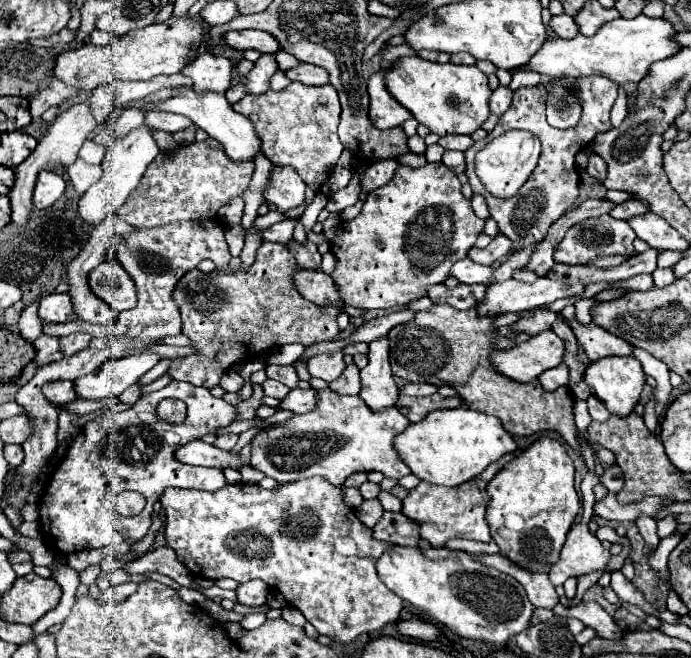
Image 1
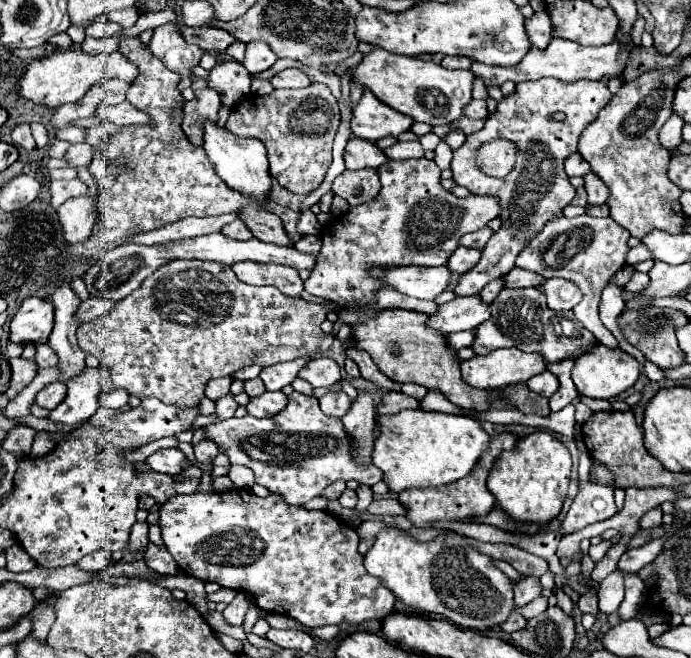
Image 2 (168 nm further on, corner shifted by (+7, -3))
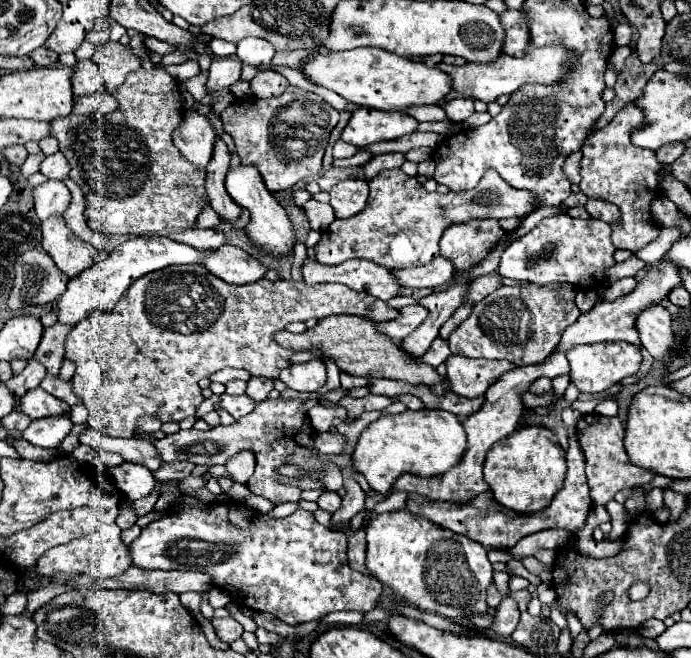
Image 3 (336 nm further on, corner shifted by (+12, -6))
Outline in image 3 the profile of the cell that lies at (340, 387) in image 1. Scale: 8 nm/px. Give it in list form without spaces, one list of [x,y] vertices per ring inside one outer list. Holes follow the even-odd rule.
[[[316,404],[310,408],[308,412],[310,420],[312,420],[312,426],[318,430],[318,432],[326,432],[334,426],[334,422],[340,422],[348,416],[348,412],[340,406],[340,404],[330,404],[330,406],[322,406],[322,404]]]

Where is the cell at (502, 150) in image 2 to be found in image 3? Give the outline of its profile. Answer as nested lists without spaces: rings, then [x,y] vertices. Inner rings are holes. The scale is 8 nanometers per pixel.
[[[400,168],[384,170],[368,184],[368,206],[352,218],[334,220],[328,230],[322,232],[322,238],[314,248],[318,262],[340,264],[350,258],[364,258],[386,268],[424,266],[440,254],[440,234],[452,224],[466,224],[468,220],[480,218],[522,218],[538,207],[531,192],[512,188],[494,168],[490,168],[480,184],[468,192],[428,192],[416,176],[404,174]]]

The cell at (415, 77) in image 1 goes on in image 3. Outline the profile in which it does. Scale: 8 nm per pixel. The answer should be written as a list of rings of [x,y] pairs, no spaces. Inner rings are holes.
[[[354,48],[334,52],[330,56],[320,52],[302,68],[302,72],[312,82],[334,90],[344,100],[376,110],[404,112],[410,106],[442,106],[446,104],[446,94],[452,90],[448,74],[440,72],[440,68],[428,68],[422,62],[384,52],[380,48]]]

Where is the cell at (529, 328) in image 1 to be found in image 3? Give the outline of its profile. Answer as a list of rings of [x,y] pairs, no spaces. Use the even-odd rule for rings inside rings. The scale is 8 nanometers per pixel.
[[[530,284],[530,286],[502,286],[486,300],[474,304],[468,320],[464,320],[448,338],[452,354],[466,358],[494,358],[510,360],[516,366],[538,364],[552,354],[560,342],[562,332],[572,326],[580,310],[574,302],[562,302],[554,296],[558,284]]]

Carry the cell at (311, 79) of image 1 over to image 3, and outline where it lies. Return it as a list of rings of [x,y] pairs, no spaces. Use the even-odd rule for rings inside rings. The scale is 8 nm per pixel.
[[[262,70],[250,80],[252,92],[258,98],[270,98],[270,96],[280,96],[288,88],[288,80],[274,70]]]

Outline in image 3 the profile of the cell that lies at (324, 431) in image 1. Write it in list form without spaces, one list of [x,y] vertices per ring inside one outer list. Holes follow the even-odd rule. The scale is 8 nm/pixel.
[[[262,400],[252,414],[236,420],[230,426],[216,426],[206,432],[202,430],[180,430],[176,434],[170,434],[162,440],[158,440],[154,446],[160,452],[160,458],[164,462],[174,460],[192,460],[194,464],[226,464],[232,456],[236,456],[242,450],[248,450],[256,458],[256,470],[252,478],[248,480],[248,488],[252,494],[258,494],[262,498],[268,498],[272,504],[284,504],[284,502],[298,502],[302,496],[302,488],[280,482],[280,472],[276,470],[282,464],[294,464],[306,474],[302,478],[318,480],[324,484],[326,490],[338,490],[342,488],[342,472],[340,468],[330,460],[320,460],[314,448],[316,430],[312,428],[308,420],[308,410],[304,406],[304,400]]]

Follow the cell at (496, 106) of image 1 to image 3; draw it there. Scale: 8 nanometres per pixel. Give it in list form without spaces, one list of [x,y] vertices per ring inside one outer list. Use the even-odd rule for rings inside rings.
[[[464,98],[450,100],[450,102],[446,102],[444,110],[446,110],[446,116],[448,116],[452,122],[460,124],[460,122],[468,120],[468,118],[474,114],[474,100],[464,100]]]

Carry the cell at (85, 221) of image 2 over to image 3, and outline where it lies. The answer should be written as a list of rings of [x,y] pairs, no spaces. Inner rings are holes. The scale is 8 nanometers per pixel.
[[[50,216],[46,222],[42,222],[42,234],[42,248],[70,278],[78,276],[94,262],[94,246],[90,246],[90,242],[80,240],[68,228],[64,216]]]

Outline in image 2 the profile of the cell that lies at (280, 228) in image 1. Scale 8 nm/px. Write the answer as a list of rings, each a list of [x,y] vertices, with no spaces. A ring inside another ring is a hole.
[[[235,219],[235,221],[229,223],[229,225],[225,225],[225,227],[221,229],[221,233],[227,235],[227,237],[231,237],[231,239],[249,239],[249,237],[253,237],[253,235],[249,233],[249,229],[245,229],[245,225],[241,225],[239,219]]]

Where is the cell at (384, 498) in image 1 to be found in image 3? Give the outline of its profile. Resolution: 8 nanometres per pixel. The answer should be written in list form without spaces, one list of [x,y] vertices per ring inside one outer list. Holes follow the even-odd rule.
[[[396,492],[396,494],[390,494],[386,496],[382,502],[378,502],[374,506],[374,514],[384,514],[384,512],[398,512],[406,506],[407,494],[404,492]]]

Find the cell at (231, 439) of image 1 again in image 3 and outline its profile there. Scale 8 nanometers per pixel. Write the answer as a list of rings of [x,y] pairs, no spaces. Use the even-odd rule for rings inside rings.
[[[190,460],[168,462],[168,464],[162,464],[162,468],[154,472],[154,478],[160,480],[160,482],[166,482],[166,480],[184,480],[186,476],[192,474],[194,468],[196,468],[196,466],[194,466]]]

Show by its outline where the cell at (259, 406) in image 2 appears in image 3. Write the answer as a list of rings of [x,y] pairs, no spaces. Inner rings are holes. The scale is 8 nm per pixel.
[[[222,394],[222,400],[220,400],[220,406],[224,410],[228,410],[236,420],[250,414],[252,408],[256,408],[256,402],[254,400],[248,400],[246,394],[242,396],[230,396],[230,394]]]

